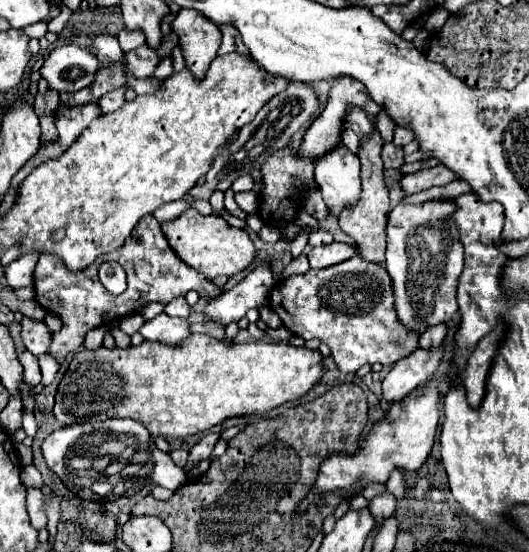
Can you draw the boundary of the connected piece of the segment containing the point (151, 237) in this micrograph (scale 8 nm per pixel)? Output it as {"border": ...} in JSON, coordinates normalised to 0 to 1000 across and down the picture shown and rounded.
{"border":[[[289,389],[267,397],[267,404],[259,408],[259,422],[236,437],[236,447],[229,447],[229,455],[217,455],[217,473],[240,495],[240,524],[221,538],[210,534],[183,502],[183,487],[191,484],[191,476],[180,476],[161,491],[134,495],[123,491],[123,484],[115,484],[115,473],[100,469],[100,462],[74,466],[62,498],[66,505],[62,524],[66,524],[66,542],[89,563],[104,567],[119,585],[119,592],[108,603],[100,603],[100,618],[89,636],[96,647],[104,647],[112,661],[119,658],[127,639],[142,639],[157,629],[157,614],[164,600],[191,589],[210,589],[210,582],[221,582],[236,571],[263,567],[285,545],[312,553],[331,538],[353,534],[357,527],[372,527],[380,538],[395,538],[395,542],[406,542],[422,531],[418,520],[399,513],[388,498],[365,491],[361,484],[350,484],[350,476],[342,476],[327,462],[327,451],[319,447],[304,418],[304,408]]]}

